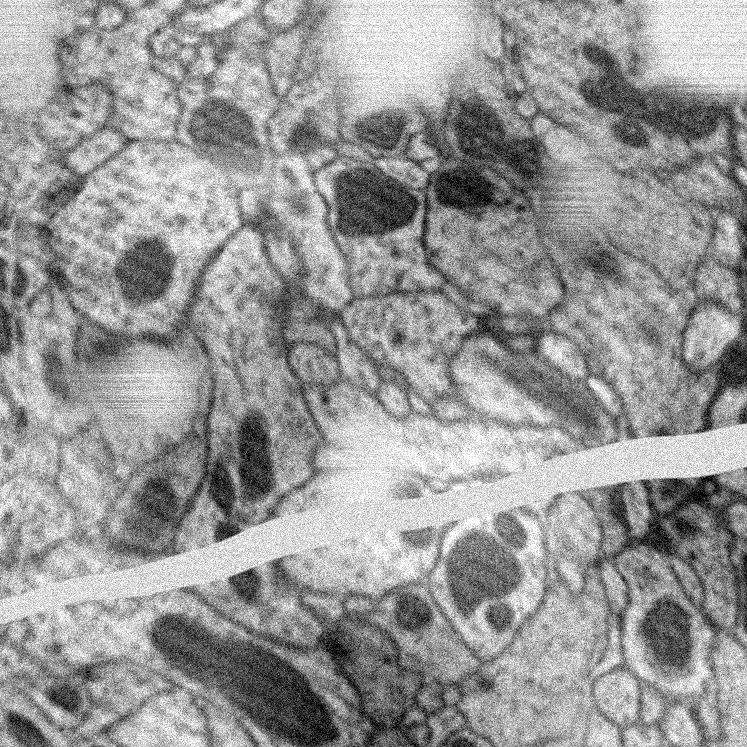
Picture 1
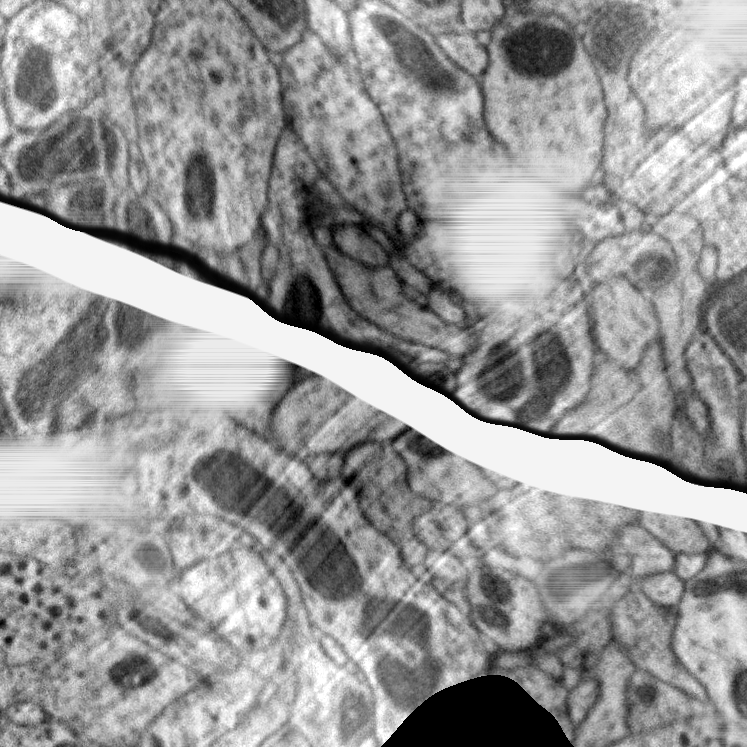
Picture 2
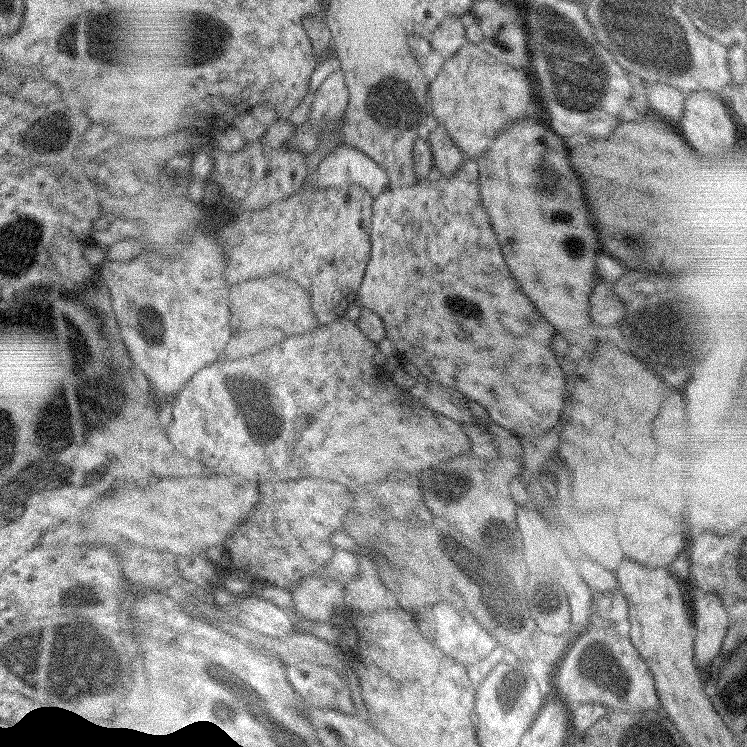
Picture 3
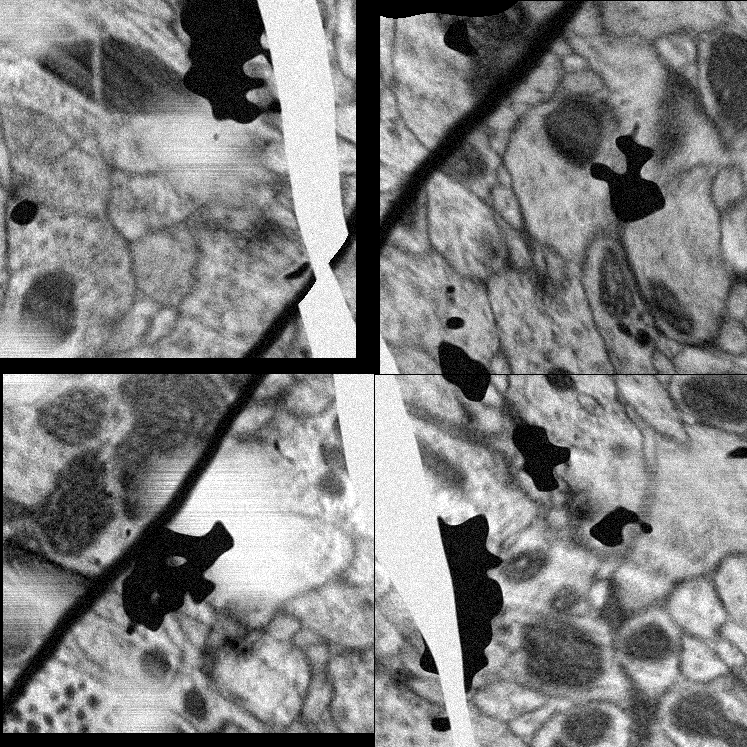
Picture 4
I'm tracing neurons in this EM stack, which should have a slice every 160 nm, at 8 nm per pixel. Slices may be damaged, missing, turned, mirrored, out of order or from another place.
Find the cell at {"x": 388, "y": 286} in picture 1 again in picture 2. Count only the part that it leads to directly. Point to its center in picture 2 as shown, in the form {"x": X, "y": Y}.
{"x": 438, "y": 112}

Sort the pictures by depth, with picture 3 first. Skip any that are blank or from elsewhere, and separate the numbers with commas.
3, 4, 2, 1

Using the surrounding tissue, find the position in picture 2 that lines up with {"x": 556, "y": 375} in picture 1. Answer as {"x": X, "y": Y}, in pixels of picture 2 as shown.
{"x": 614, "y": 238}

